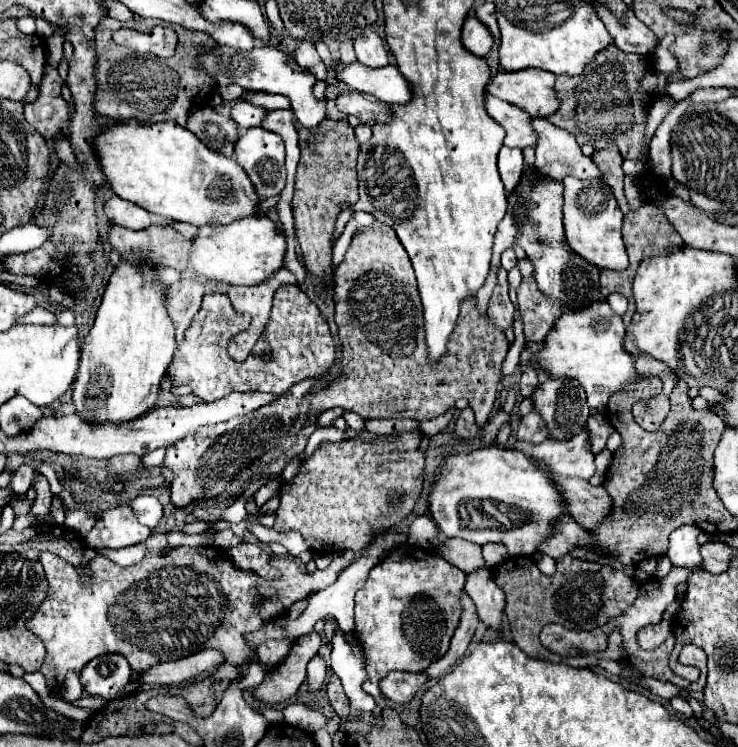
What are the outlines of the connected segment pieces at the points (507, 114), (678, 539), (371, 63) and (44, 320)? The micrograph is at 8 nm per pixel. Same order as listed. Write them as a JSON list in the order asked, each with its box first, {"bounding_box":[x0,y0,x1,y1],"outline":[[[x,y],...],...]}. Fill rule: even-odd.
[{"bounding_box":[485,93,537,149],"outline":[[[485,93],[485,109],[491,119],[495,119],[505,129],[505,145],[525,149],[537,143],[537,135],[529,125],[529,117],[523,109]]]},{"bounding_box":[667,527,701,567],"outline":[[[679,527],[671,533],[669,537],[669,553],[667,557],[671,559],[673,565],[677,567],[693,567],[701,563],[699,557],[699,541],[697,535],[701,531],[695,527]]]},{"bounding_box":[355,29,389,67],"outline":[[[365,29],[357,39],[355,39],[355,53],[357,61],[367,67],[385,67],[389,65],[389,53],[385,49],[385,43],[379,33],[373,29]]]},{"bounding_box":[19,307,57,325],"outline":[[[35,307],[33,313],[27,313],[19,323],[37,323],[37,325],[53,325],[57,321],[57,315],[45,307]]]}]

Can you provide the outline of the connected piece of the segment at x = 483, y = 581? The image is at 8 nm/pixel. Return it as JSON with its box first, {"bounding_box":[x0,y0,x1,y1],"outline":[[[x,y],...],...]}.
{"bounding_box":[465,567,505,629],"outline":[[[487,567],[467,573],[465,593],[473,599],[481,621],[485,621],[493,629],[499,629],[501,627],[501,611],[505,607],[505,595],[497,587],[497,583]]]}

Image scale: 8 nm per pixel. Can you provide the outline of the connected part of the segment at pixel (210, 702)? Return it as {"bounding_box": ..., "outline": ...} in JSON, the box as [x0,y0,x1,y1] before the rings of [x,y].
{"bounding_box":[175,681,215,717],"outline":[[[199,681],[199,683],[191,683],[187,687],[177,687],[175,695],[185,697],[185,701],[189,703],[189,707],[193,709],[193,713],[197,717],[209,717],[215,709],[215,693],[211,691],[211,681]]]}

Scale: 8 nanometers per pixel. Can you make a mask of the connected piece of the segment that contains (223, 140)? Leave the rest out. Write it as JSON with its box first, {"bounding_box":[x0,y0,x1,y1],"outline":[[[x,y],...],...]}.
{"bounding_box":[187,107,239,155],"outline":[[[201,107],[191,111],[187,119],[187,129],[195,133],[209,149],[215,149],[223,155],[233,155],[233,145],[239,131],[231,117],[221,115],[211,107]]]}

